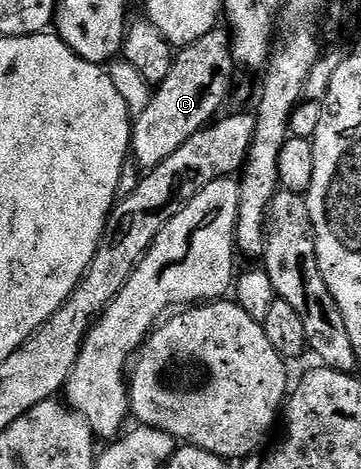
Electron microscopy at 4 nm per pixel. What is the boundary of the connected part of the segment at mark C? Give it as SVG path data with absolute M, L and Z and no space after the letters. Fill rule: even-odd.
M221 27L212 29L210 33L203 35L203 39L184 46L174 56L173 66L167 77L163 79L161 85L152 90L147 107L143 107L143 111L136 114L131 125L133 140L131 153L142 170L148 171L158 165L164 157L171 156L180 145L187 143L187 139L195 136L200 129L204 129L222 112L221 104L228 99L229 88L233 85L233 69L235 70L235 62L231 38Z

